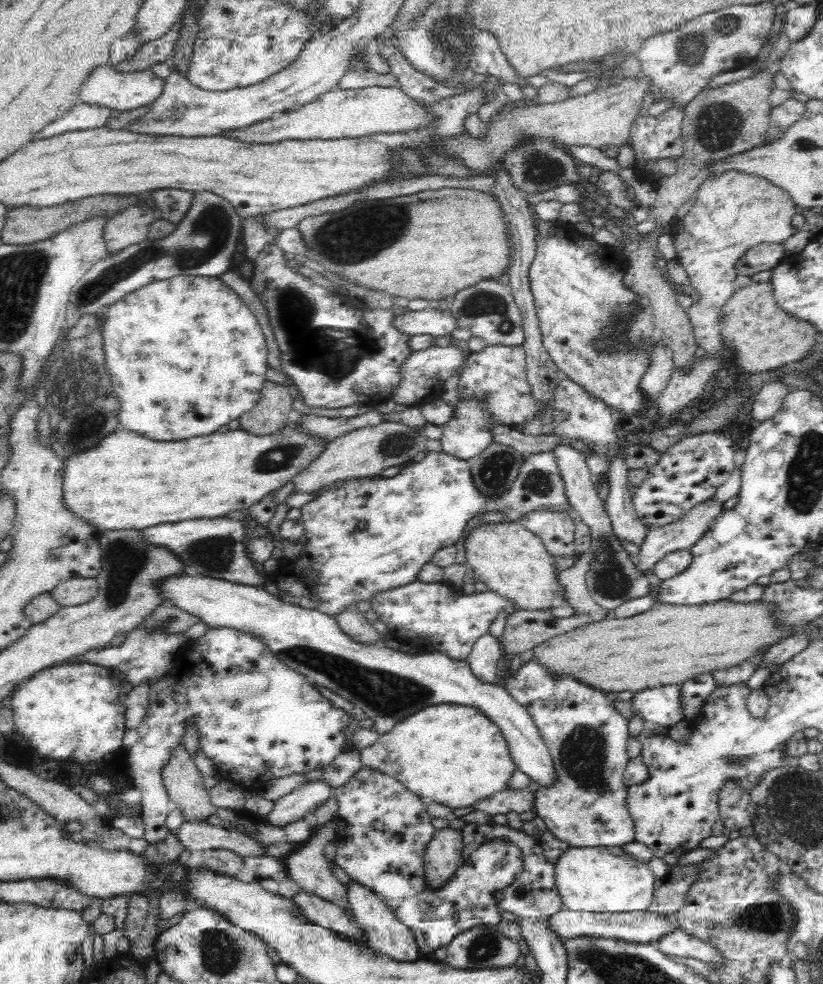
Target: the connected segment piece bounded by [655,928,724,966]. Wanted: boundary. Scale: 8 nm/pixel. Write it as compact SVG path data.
M672 928L670 932L662 934L662 938L658 938L655 944L666 956L674 956L680 960L696 958L702 962L712 962L710 966L724 964L724 959L716 951L716 947L699 941L696 937L684 933L680 928Z

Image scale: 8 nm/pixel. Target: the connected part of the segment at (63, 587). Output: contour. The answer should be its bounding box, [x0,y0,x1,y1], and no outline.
[49,578,99,607]

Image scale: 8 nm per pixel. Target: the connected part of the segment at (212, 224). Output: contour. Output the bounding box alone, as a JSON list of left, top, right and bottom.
[61,191,241,340]

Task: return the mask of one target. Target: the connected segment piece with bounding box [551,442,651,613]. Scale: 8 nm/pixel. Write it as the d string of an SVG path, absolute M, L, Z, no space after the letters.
M558 442L556 446L552 446L551 452L554 455L554 461L556 461L558 473L562 477L567 499L574 510L578 512L584 524L588 525L592 531L590 551L594 553L594 562L586 574L586 583L594 603L611 613L613 609L618 608L618 605L624 604L624 602L650 594L649 578L634 569L634 558L620 546L619 538L614 535L604 503L597 497L596 489L594 489L594 479L586 465L587 456L566 442Z

